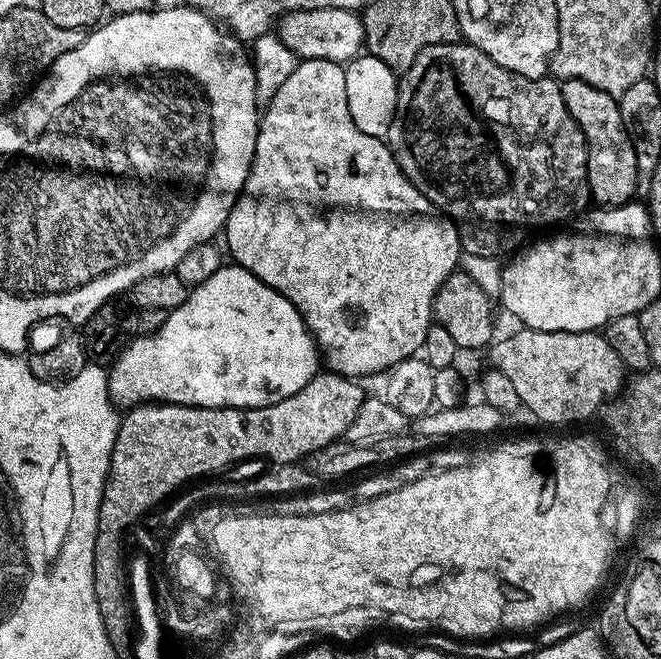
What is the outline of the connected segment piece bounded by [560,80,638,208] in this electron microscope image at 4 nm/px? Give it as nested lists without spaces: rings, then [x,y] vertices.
[[[566,80],[560,84],[562,90],[562,102],[566,102],[566,110],[578,122],[582,134],[586,138],[588,147],[588,185],[592,191],[592,200],[597,205],[606,208],[617,208],[620,204],[629,203],[637,195],[636,187],[638,186],[638,158],[634,154],[632,140],[628,136],[628,131],[624,125],[624,119],[620,113],[619,99],[606,90],[598,90],[598,86],[590,86],[590,82],[581,80]]]

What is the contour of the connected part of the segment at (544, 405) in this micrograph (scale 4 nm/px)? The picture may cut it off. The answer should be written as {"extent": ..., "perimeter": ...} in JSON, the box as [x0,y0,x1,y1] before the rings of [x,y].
{"extent":[488,326,626,424],"perimeter":[[[523,326],[517,332],[497,339],[488,350],[491,367],[500,370],[515,387],[522,406],[544,424],[572,424],[575,420],[588,420],[599,413],[605,403],[619,397],[626,383],[626,369],[614,354],[607,335],[595,332],[555,332],[534,330]]]}

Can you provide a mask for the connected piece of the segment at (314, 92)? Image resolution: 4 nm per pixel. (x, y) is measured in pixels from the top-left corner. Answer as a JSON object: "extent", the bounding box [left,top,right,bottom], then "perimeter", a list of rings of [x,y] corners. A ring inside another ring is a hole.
{"extent":[222,59,462,378],"perimeter":[[[301,59],[296,69],[286,78],[286,82],[282,82],[278,94],[272,96],[260,118],[250,174],[244,183],[244,191],[234,202],[228,221],[224,223],[222,240],[228,243],[228,248],[232,251],[231,259],[235,263],[278,290],[298,309],[313,340],[322,349],[323,363],[331,371],[340,376],[361,378],[360,376],[372,376],[375,372],[387,373],[395,364],[417,355],[423,349],[426,330],[434,323],[434,298],[442,282],[446,282],[451,272],[457,271],[462,260],[462,249],[455,224],[419,192],[410,182],[410,178],[406,178],[387,143],[379,136],[362,134],[362,130],[354,126],[354,118],[350,118],[350,106],[346,106],[344,69],[344,64],[335,64],[332,60]]]}

